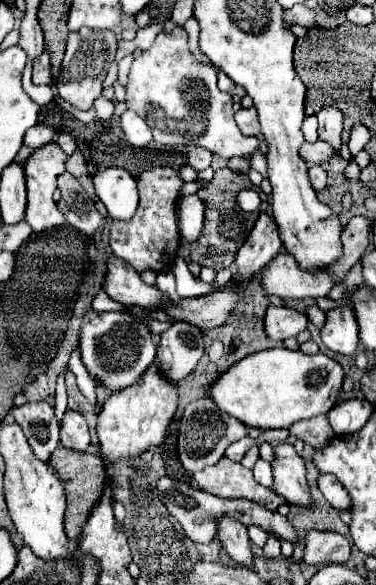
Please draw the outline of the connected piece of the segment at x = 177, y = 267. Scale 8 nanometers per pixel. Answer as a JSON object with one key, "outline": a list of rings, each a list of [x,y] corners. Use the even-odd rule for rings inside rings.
{"outline":[[[177,258],[171,270],[177,278],[177,294],[183,298],[195,298],[195,296],[203,296],[215,290],[211,284],[205,284],[197,276],[193,276],[187,268],[187,262],[183,262],[183,258]]]}

